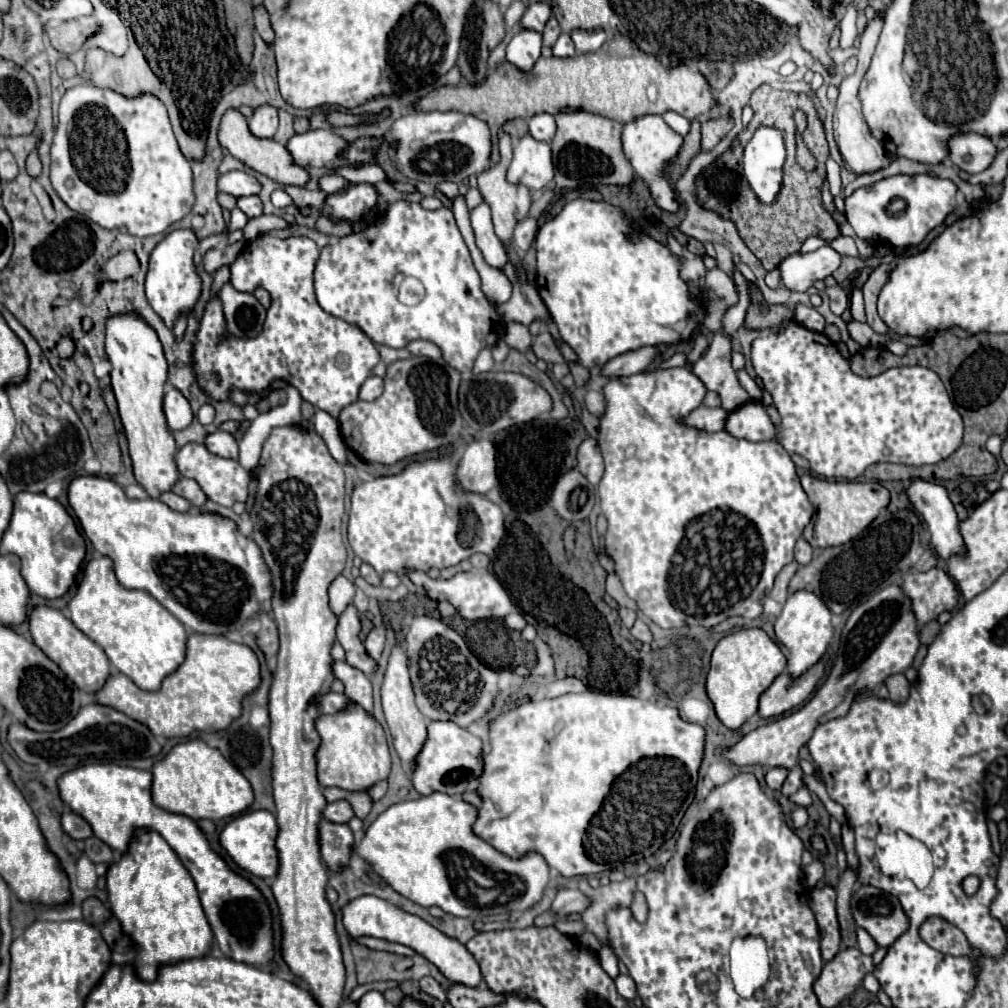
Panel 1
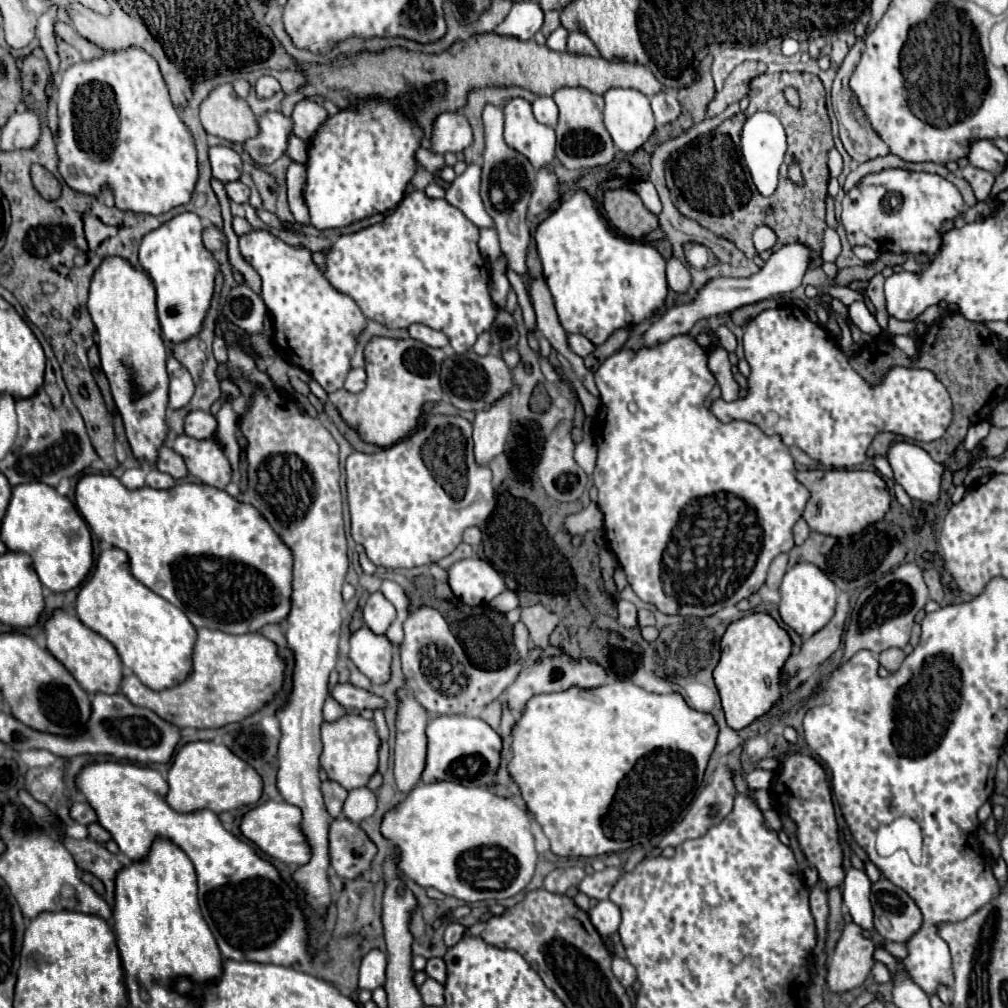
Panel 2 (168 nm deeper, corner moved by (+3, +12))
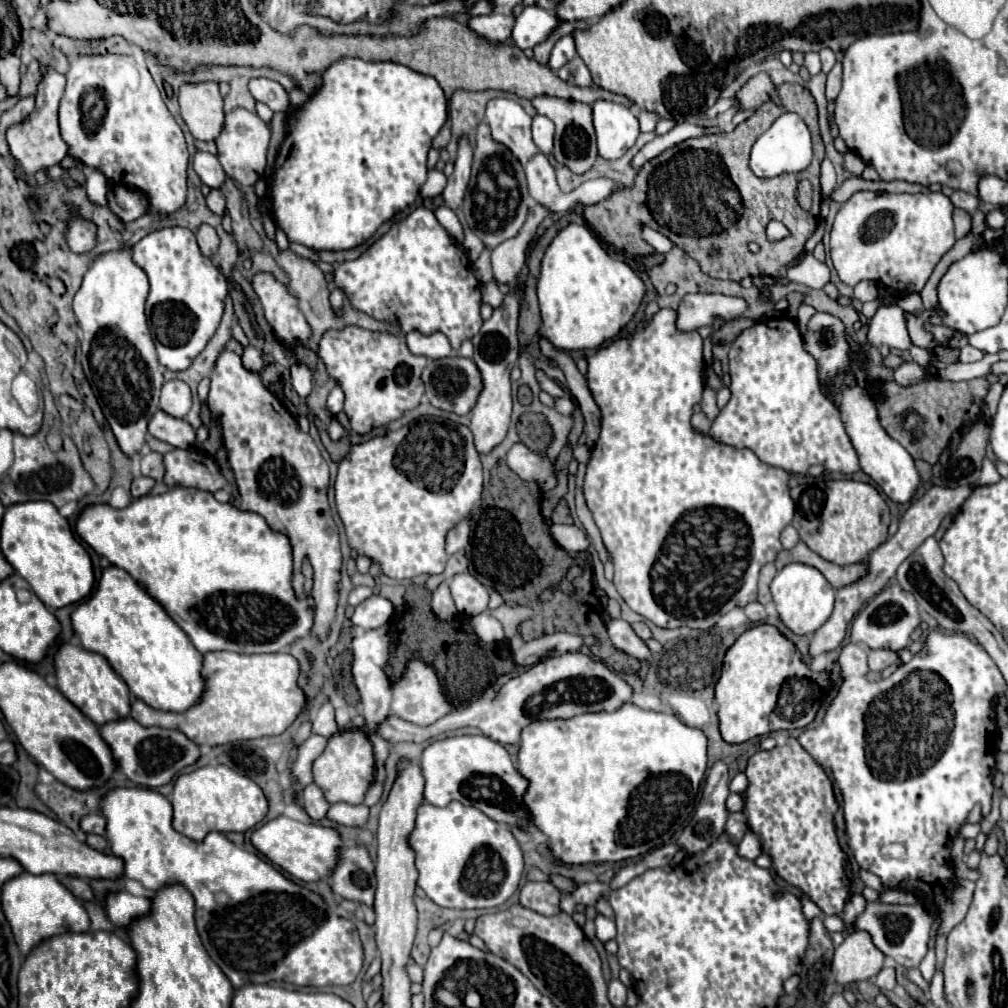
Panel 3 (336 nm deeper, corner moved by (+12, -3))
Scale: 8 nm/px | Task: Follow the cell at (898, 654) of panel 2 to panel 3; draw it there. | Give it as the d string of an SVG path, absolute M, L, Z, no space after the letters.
M869 650L869 670L883 672L897 662L897 654L891 650Z

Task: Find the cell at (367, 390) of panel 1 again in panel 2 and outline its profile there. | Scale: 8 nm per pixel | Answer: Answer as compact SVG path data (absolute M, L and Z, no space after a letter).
M352 369L344 381L344 389L350 393L360 393L364 389L364 369Z

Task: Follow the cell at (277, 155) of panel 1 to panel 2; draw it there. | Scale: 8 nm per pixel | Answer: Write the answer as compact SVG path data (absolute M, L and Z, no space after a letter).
M232 83L218 85L208 93L200 105L200 121L206 133L240 145L256 133L256 115L248 103L234 93Z

